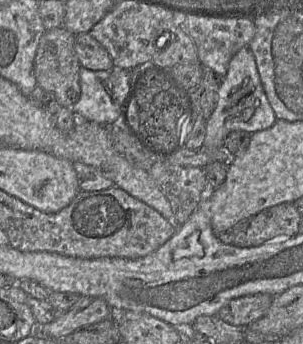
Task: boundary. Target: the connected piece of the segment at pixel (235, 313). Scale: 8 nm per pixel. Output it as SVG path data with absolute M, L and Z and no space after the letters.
M261 293L235 298L226 303L217 316L230 325L247 327L265 315L273 298Z

